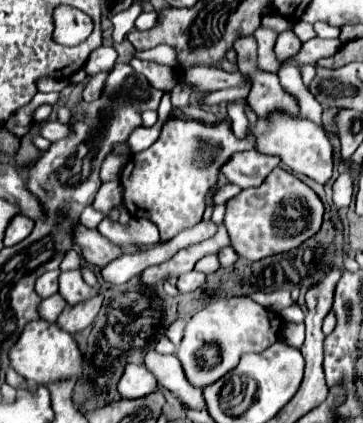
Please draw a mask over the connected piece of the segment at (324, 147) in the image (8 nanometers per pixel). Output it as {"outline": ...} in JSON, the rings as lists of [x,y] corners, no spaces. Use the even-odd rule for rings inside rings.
{"outline":[[[272,111],[266,117],[258,117],[256,125],[248,131],[256,139],[256,151],[264,155],[278,155],[282,163],[294,173],[306,175],[324,185],[332,177],[332,145],[324,129],[306,117],[290,115],[286,111]]]}

